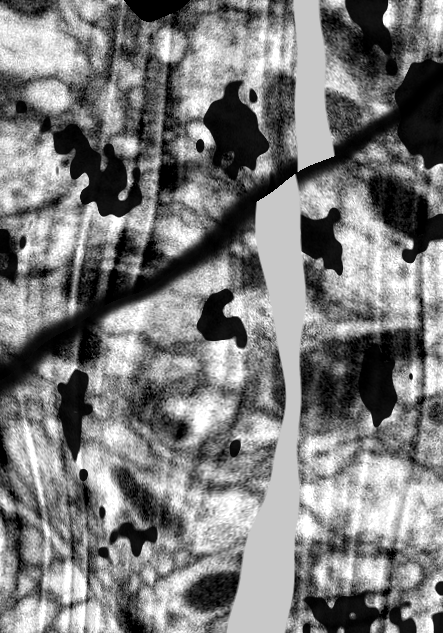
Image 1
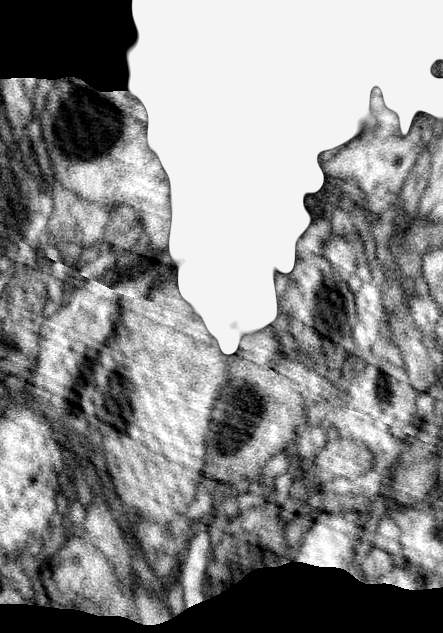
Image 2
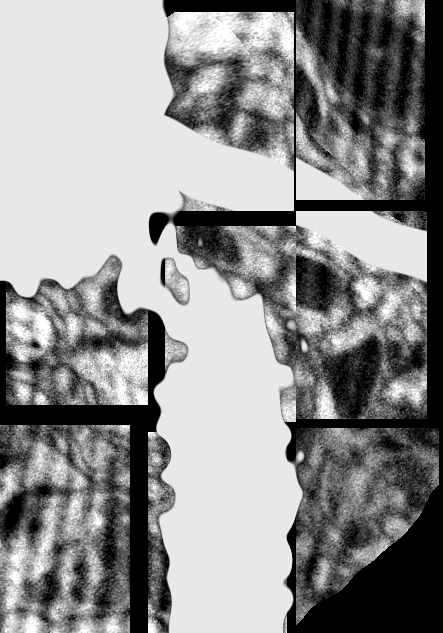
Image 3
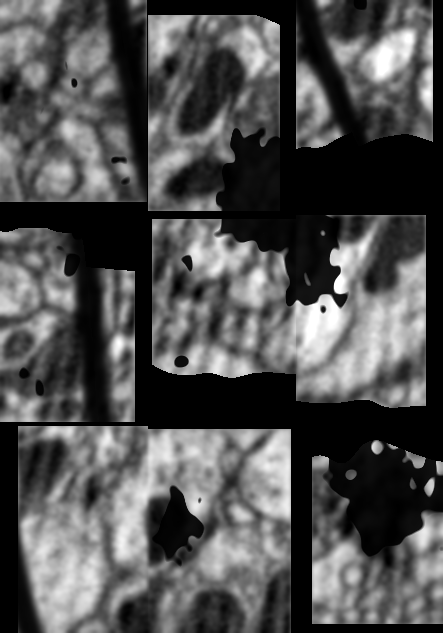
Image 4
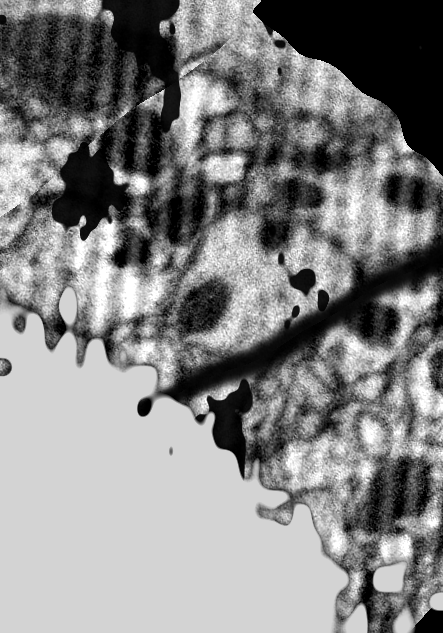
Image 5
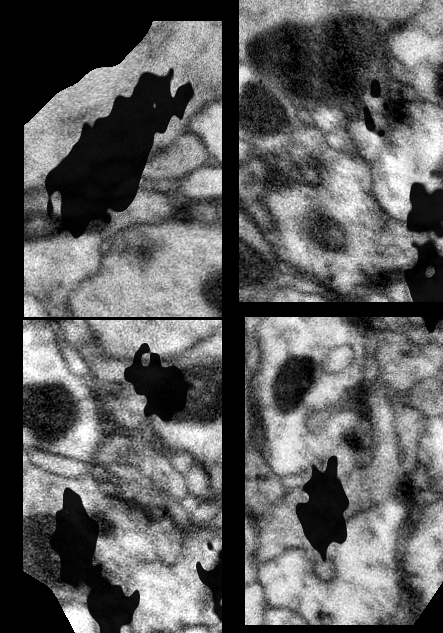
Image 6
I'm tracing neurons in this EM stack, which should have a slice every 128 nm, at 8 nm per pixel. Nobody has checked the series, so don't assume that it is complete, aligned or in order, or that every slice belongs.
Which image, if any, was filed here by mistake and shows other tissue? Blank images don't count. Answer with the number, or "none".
none

